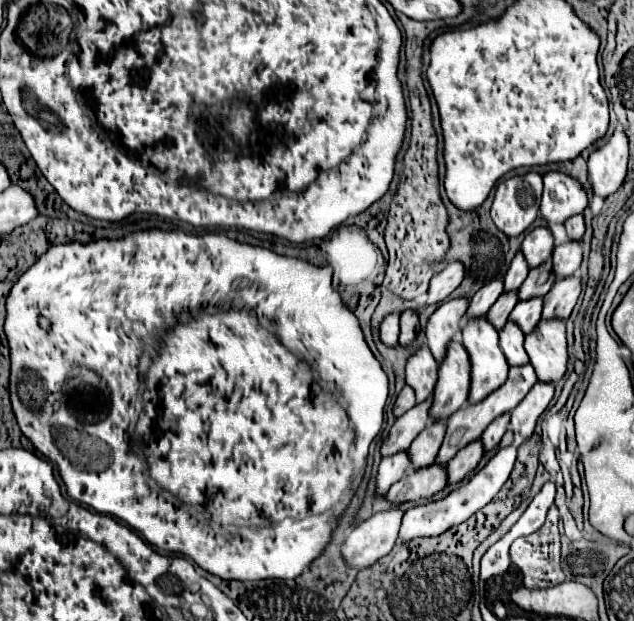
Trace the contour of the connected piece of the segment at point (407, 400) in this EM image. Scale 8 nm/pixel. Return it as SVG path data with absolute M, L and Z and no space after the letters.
M405 386L405 388L399 392L399 396L397 396L395 404L393 404L393 416L399 418L401 414L405 414L405 412L407 412L409 408L413 408L413 406L415 406L415 392L413 392L413 388Z

